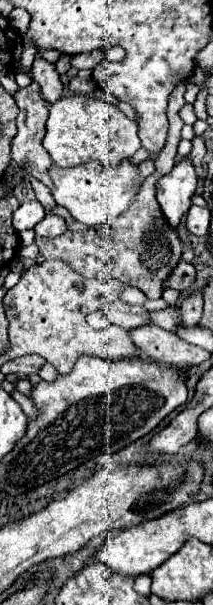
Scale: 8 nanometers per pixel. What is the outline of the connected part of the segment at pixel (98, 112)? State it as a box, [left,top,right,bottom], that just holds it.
[44,94,140,168]

